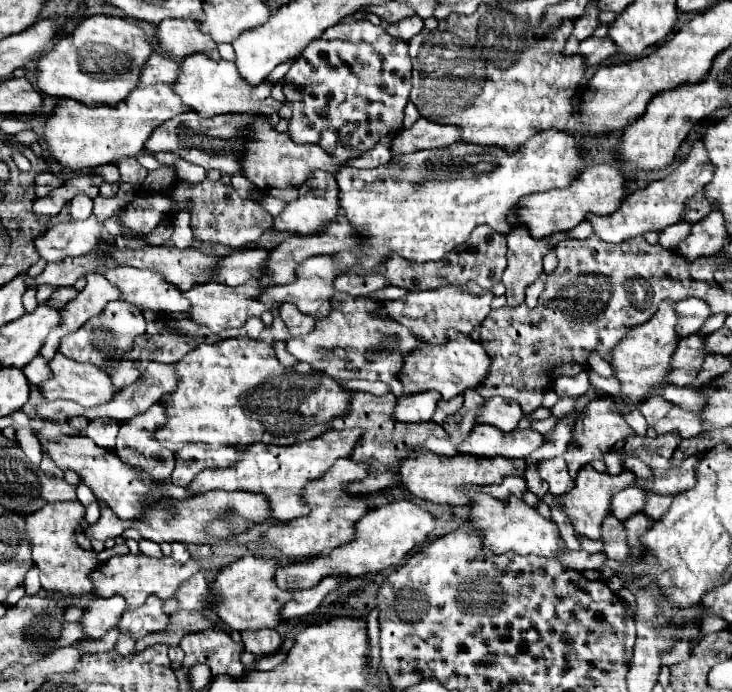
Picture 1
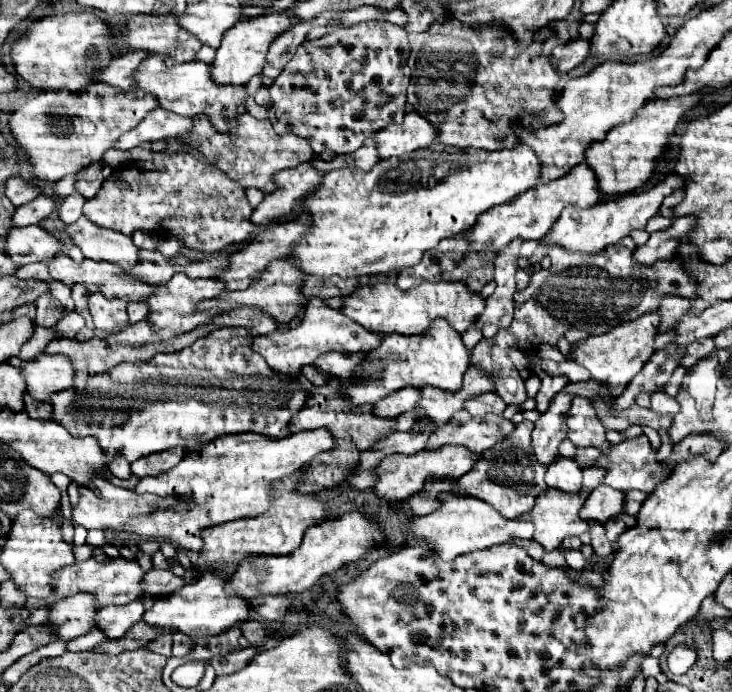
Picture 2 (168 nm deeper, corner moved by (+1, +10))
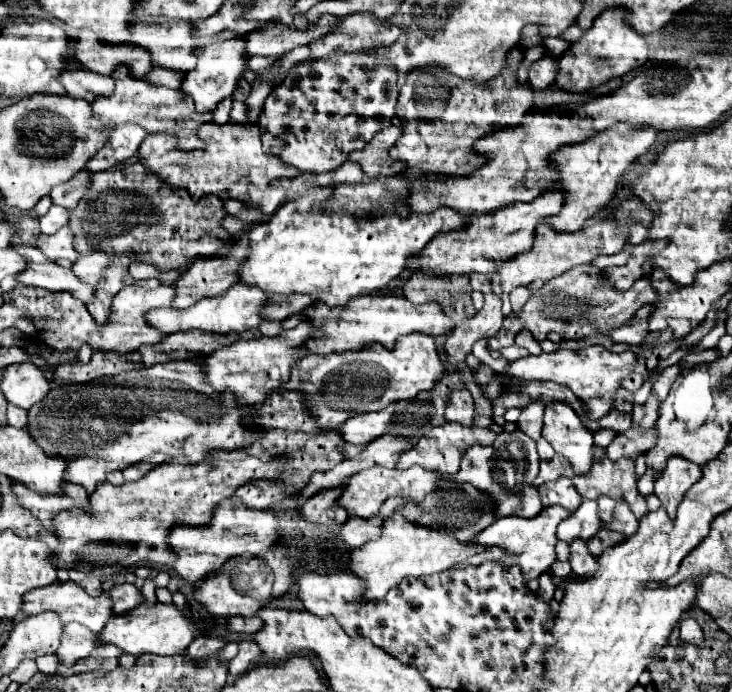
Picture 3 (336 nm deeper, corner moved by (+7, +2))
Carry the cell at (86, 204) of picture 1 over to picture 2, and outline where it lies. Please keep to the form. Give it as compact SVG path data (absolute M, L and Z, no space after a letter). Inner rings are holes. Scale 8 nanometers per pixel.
M72 192L70 196L66 196L60 206L58 206L58 218L64 220L66 224L76 222L82 216L82 206L86 204L86 198L80 192Z

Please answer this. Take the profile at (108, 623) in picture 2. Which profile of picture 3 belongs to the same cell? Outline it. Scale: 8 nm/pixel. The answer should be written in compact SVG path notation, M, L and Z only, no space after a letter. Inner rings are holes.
M66 624L62 632L60 646L56 650L56 656L62 664L72 666L76 660L86 658L94 648L98 648L98 640L94 640L94 632L90 632L82 624Z

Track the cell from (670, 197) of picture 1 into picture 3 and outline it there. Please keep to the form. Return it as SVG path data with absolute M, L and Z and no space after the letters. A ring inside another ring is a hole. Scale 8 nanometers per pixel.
M602 218L586 224L578 232L568 232L568 234L554 234L550 228L546 228L544 222L536 224L534 230L534 246L528 252L516 254L510 260L502 262L498 266L500 274L500 286L506 294L510 294L518 286L530 286L534 282L548 282L554 276L560 276L568 272L576 264L588 264L594 256L610 256L622 252L626 244L626 224L618 222L614 218Z

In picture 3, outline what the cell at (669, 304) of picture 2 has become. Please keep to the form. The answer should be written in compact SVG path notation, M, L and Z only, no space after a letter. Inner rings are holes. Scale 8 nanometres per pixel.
M630 322L630 324L624 324L620 328L614 328L606 334L614 344L630 344L630 346L636 346L640 344L646 336L648 336L648 324L646 322Z

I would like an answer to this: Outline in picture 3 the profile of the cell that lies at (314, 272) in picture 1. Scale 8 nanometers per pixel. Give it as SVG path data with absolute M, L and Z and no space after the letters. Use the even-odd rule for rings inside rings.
M244 284L230 286L224 294L214 298L204 298L190 308L174 310L174 308L152 308L146 312L146 324L160 330L162 334L176 334L188 330L204 330L214 334L228 334L228 332L244 332L250 328L258 328L264 318L260 316L262 304L266 304L266 294L260 288L246 288Z

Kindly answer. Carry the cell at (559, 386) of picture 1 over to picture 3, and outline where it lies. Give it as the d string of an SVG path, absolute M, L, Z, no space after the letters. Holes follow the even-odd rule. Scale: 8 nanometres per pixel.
M540 400L526 406L518 418L518 430L528 434L532 440L538 440L542 432L542 412L544 412L544 402Z

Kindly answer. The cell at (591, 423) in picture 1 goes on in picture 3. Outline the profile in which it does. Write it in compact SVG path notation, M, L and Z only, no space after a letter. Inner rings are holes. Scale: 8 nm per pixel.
M554 402L546 406L542 436L570 462L574 474L586 474L590 470L594 462L592 432L568 404Z

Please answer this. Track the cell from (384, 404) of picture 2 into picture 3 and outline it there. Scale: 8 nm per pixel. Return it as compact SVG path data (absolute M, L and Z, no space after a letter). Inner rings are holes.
M390 404L388 408L384 408L380 412L352 416L344 422L344 426L340 428L340 434L344 436L344 440L348 444L354 444L354 446L368 444L388 428L392 414L394 414L394 404Z

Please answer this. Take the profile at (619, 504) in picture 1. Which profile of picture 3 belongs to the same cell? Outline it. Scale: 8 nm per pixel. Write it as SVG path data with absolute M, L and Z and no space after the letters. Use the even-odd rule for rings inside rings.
M584 500L582 506L570 514L566 520L562 520L558 524L556 536L558 540L564 542L572 542L576 538L580 540L590 540L596 532L598 532L598 524L600 524L600 516L598 516L598 506L594 500Z

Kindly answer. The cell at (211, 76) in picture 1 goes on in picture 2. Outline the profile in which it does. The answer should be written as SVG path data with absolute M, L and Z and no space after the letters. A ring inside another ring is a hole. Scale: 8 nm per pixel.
M150 54L148 60L144 60L144 68L136 72L136 86L144 88L144 92L152 92L160 100L160 106L170 112L176 112L182 116L206 114L216 128L226 130L228 124L224 122L224 118L235 120L235 123L230 125L237 123L236 110L238 106L244 108L247 92L245 86L214 82L210 72L212 72L212 64L206 64L206 62L184 62L184 64L166 66L164 56Z

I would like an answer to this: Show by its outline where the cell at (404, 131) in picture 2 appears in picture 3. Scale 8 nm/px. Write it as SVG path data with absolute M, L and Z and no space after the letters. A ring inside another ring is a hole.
M366 146L362 150L354 150L350 152L348 156L352 162L358 162L362 172L368 174L370 178L376 178L376 176L394 176L398 172L402 172L406 166L398 160L390 160L388 156L388 150L380 150L380 148L374 148L374 146Z

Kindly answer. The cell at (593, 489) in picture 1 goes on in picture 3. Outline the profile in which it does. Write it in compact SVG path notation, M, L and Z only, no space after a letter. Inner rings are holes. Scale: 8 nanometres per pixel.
M552 506L552 508L544 508L534 520L518 520L518 516L498 518L492 526L488 526L486 530L482 530L474 538L474 544L480 544L480 546L498 546L498 548L506 550L510 556L504 556L500 560L500 564L504 568L520 566L524 580L532 580L532 578L538 578L540 574L544 574L552 566L552 562L556 560L554 546L556 546L558 538L554 536L554 532L556 532L556 526L566 516L568 516L568 512L564 508Z

